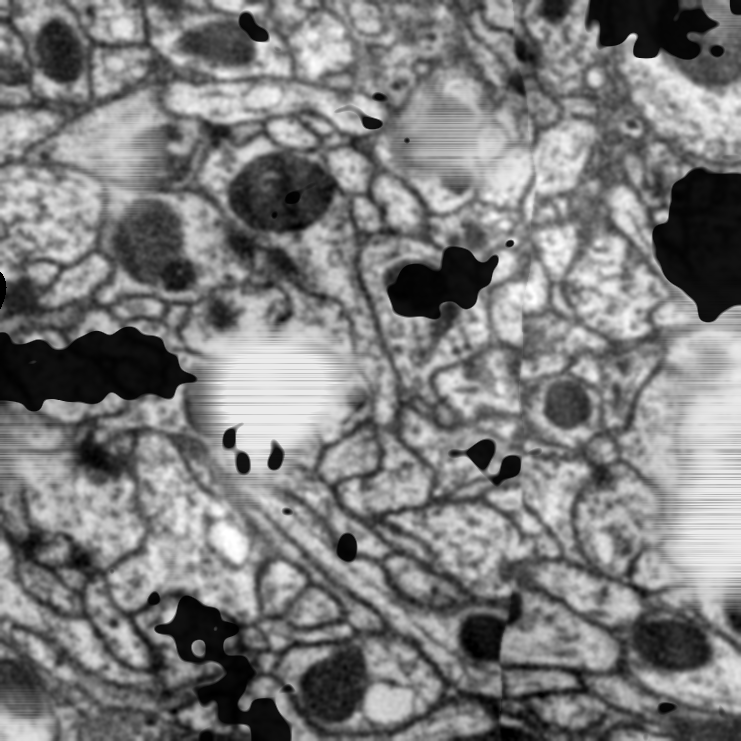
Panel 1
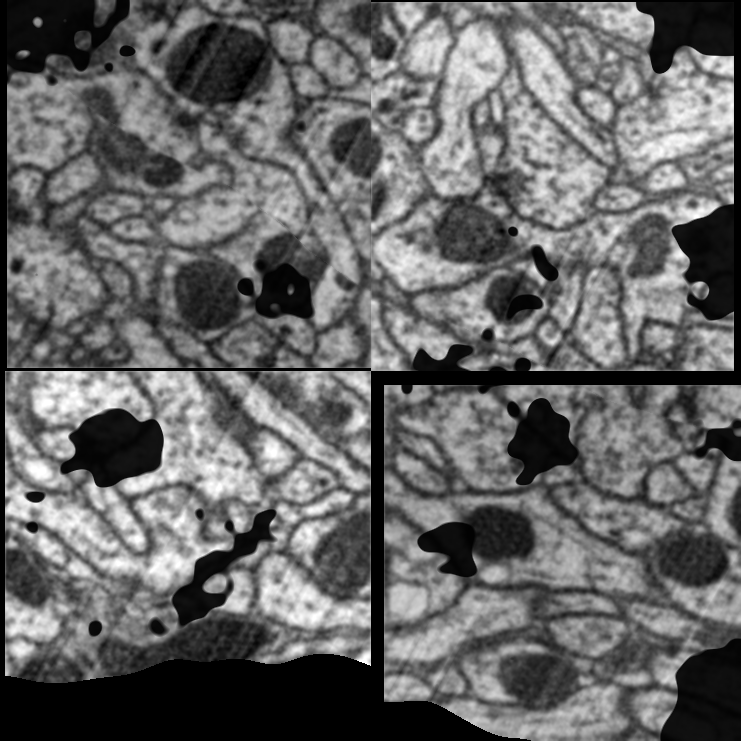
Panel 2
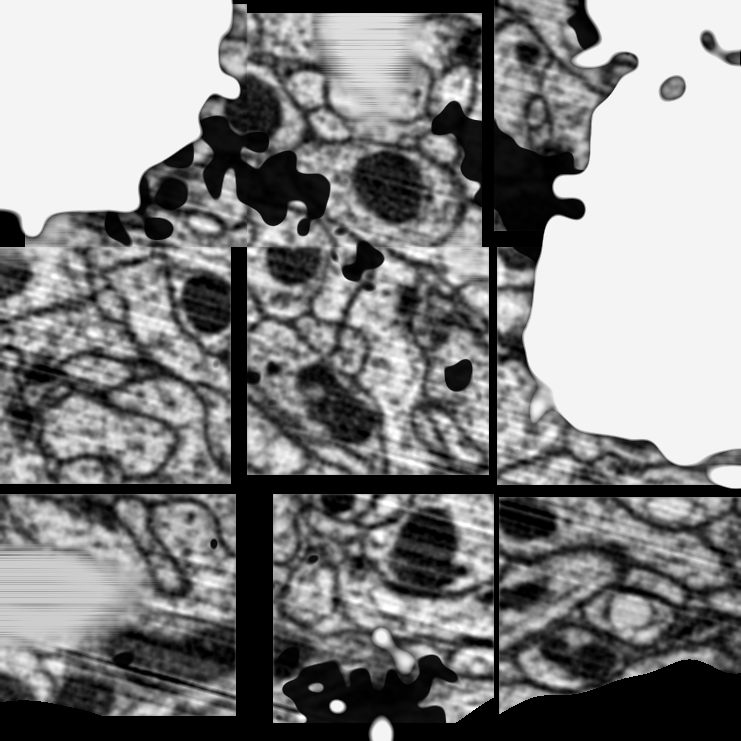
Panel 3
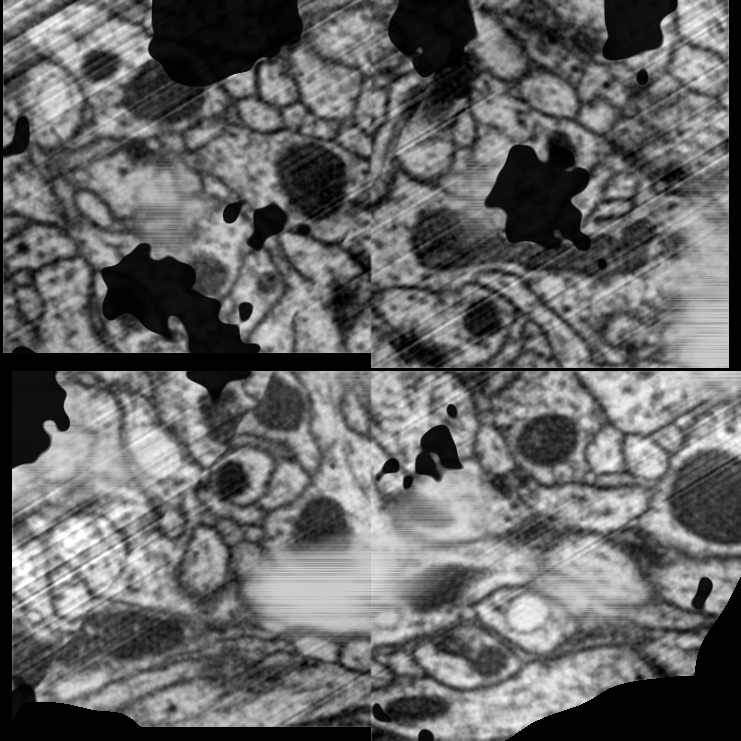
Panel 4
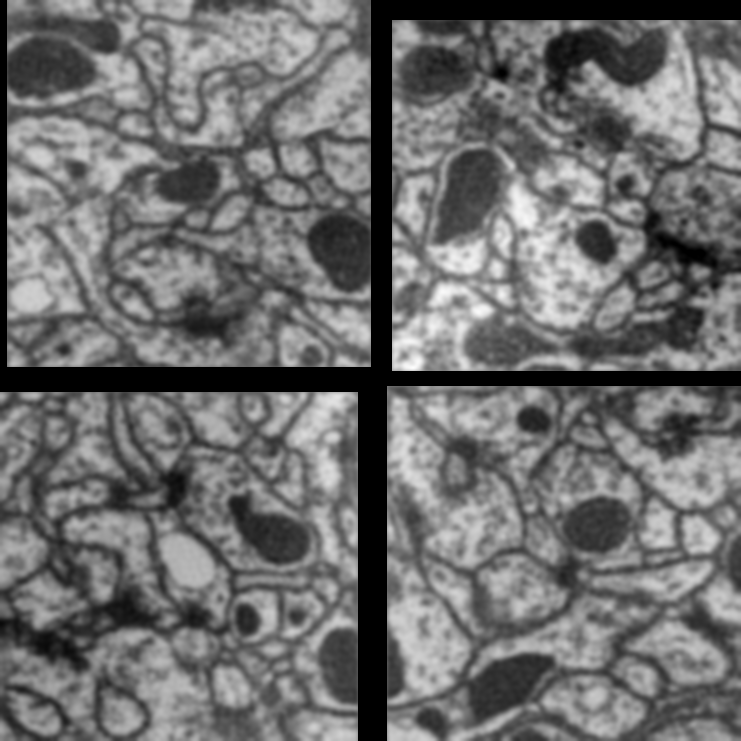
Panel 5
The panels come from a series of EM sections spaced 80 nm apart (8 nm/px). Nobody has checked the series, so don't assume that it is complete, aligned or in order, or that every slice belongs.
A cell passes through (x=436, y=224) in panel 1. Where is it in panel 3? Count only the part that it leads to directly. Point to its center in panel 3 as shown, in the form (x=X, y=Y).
(x=375, y=128)

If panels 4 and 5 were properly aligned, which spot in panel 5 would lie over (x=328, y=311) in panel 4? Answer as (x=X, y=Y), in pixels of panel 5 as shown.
(x=334, y=443)

